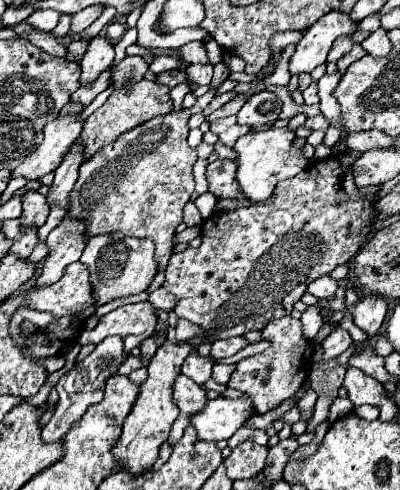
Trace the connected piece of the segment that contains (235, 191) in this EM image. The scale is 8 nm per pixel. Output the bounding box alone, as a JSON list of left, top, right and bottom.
[205,160,245,200]

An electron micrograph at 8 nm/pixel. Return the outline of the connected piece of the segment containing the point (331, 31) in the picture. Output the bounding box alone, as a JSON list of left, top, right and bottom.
[291,10,359,74]

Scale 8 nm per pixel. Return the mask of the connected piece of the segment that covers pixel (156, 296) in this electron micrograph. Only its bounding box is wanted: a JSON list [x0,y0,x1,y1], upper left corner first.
[149,286,175,312]

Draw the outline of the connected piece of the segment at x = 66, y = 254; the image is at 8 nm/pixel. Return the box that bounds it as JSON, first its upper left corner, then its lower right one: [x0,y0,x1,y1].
[35,214,87,288]

